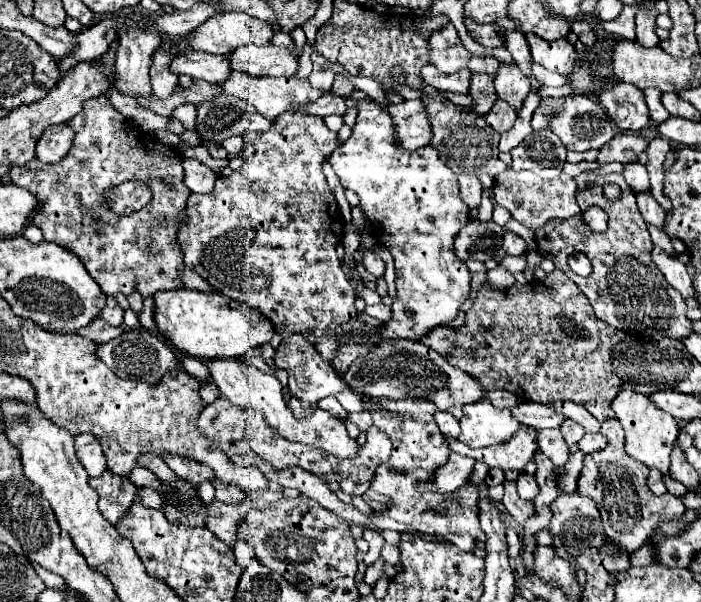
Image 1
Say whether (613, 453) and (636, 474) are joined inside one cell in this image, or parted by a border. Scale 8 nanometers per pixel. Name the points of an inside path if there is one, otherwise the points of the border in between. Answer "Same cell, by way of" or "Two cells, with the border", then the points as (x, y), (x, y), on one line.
Same cell, by way of (627, 461)

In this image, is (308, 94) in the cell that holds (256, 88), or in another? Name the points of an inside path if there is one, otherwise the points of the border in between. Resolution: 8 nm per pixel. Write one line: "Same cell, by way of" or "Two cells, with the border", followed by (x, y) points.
Same cell, by way of (282, 92)

